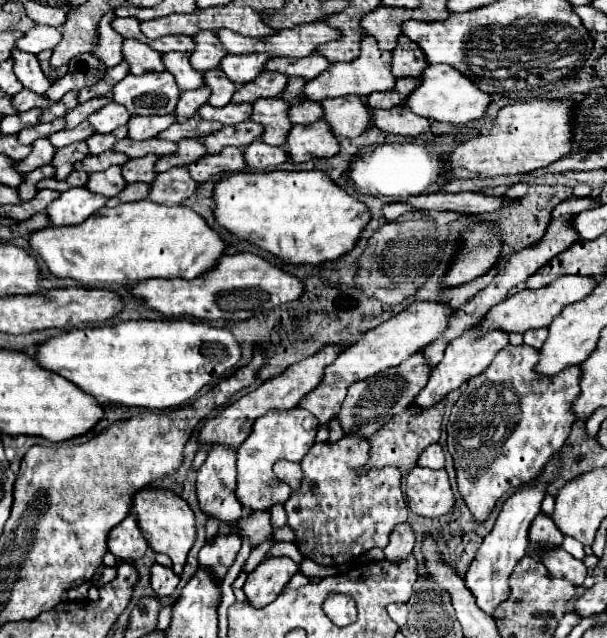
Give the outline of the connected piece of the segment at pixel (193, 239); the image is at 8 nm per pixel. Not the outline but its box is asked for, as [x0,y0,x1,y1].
[28,200,224,286]

